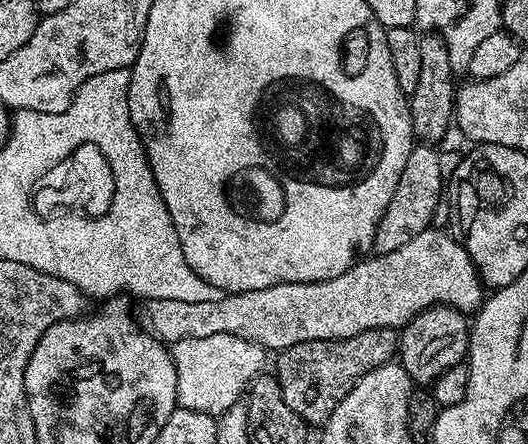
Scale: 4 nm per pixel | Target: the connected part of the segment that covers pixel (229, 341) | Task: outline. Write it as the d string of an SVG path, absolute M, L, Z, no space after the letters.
M228 333L182 340L173 345L170 351L177 368L178 406L188 411L204 412L215 418L221 417L239 403L250 382L261 373L266 357L262 347Z

